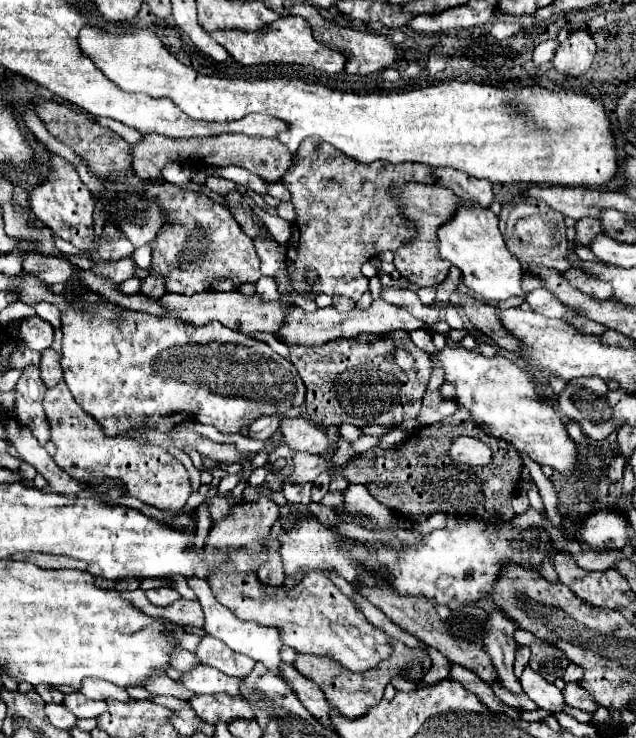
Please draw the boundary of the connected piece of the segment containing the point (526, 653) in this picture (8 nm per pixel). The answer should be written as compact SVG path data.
M518 648L518 652L515 654L515 662L514 662L514 673L517 678L519 678L522 674L522 670L524 670L525 665L528 665L530 660L530 648Z

